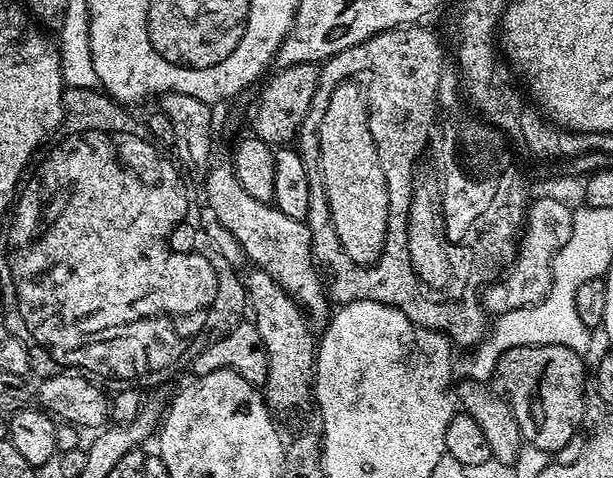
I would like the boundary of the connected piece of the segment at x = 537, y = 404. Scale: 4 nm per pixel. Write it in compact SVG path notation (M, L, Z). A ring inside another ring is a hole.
M565 345L514 347L499 358L493 390L513 409L524 444L559 453L574 435L580 434L587 391L589 395L589 367L583 364L583 359L580 352Z

